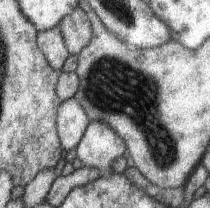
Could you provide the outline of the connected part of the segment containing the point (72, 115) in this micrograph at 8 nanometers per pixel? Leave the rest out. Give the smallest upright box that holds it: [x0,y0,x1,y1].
[58,97,89,151]

